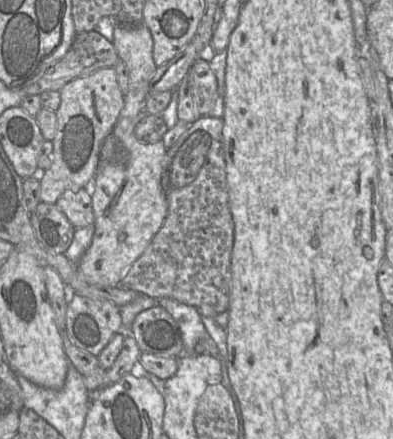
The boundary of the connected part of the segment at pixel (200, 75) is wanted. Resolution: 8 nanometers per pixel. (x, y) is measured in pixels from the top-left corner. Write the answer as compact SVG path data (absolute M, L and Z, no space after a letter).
M198 57L188 71L194 102L201 116L208 116L218 95L218 83L209 62Z

